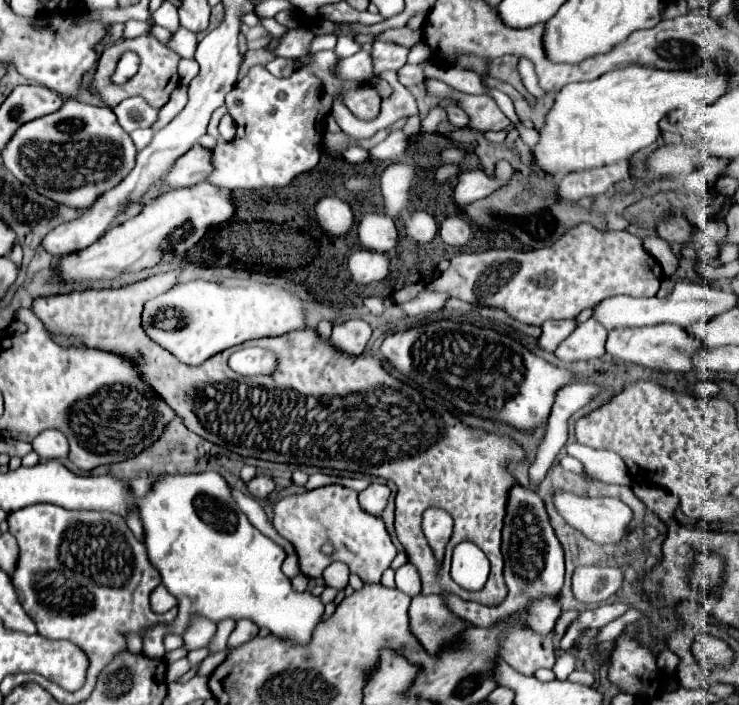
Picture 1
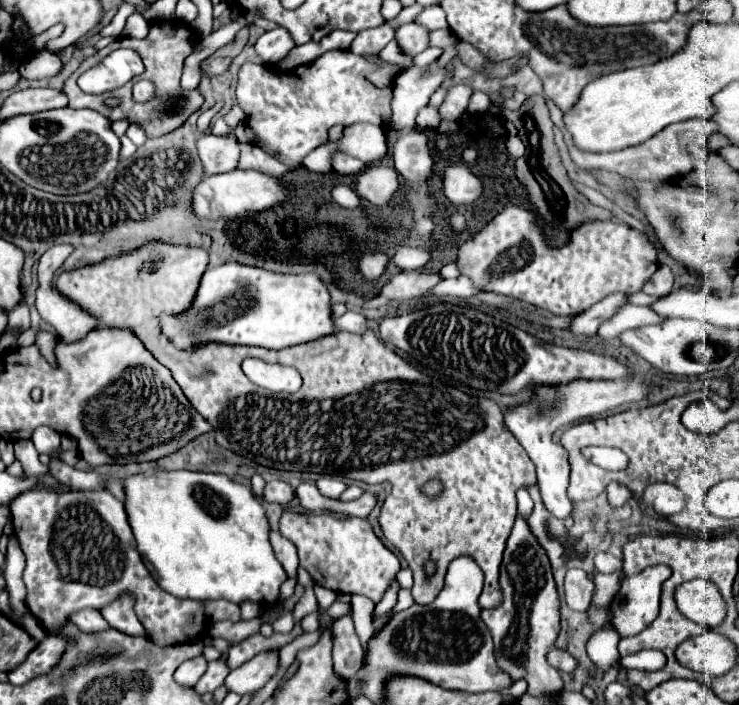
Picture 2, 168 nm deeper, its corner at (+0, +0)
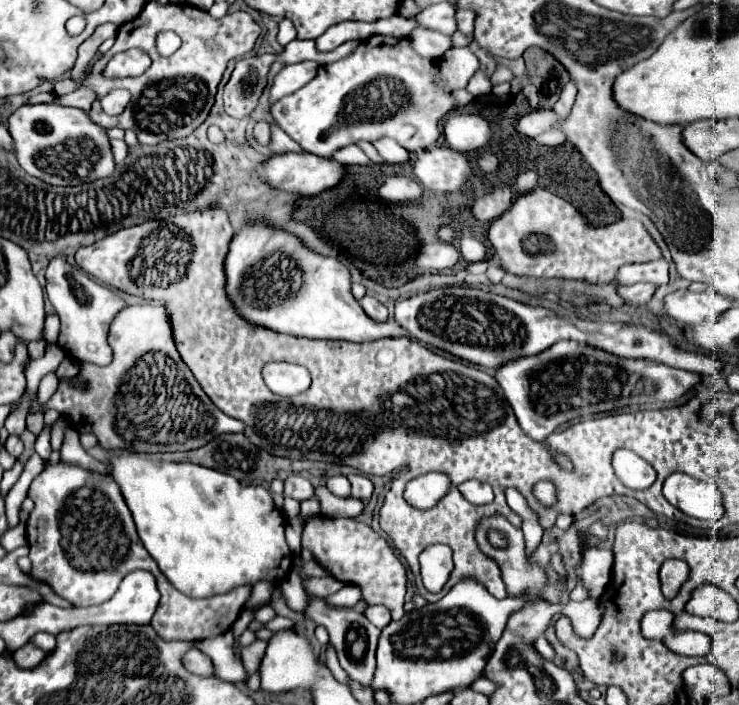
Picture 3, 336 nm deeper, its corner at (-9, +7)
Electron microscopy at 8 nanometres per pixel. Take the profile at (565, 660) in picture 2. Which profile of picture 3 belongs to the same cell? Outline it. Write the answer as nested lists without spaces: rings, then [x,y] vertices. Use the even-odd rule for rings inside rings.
[[[537,637],[537,639],[535,639],[535,647],[537,647],[537,651],[539,651],[545,659],[549,659],[549,661],[555,659],[555,649],[553,649],[553,645],[551,645],[545,637]]]

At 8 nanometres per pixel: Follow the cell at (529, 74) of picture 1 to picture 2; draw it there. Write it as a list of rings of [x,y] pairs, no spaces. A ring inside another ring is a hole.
[[[548,100],[548,108],[550,108],[550,116],[552,122],[560,128],[560,132],[564,134],[564,142],[570,148],[570,158],[578,164],[578,168],[582,170],[592,170],[592,168],[600,168],[600,170],[610,170],[610,172],[618,172],[630,178],[638,178],[638,180],[662,180],[662,178],[672,178],[672,176],[682,176],[688,174],[694,168],[694,154],[692,150],[698,146],[696,138],[702,138],[704,142],[716,132],[716,122],[712,120],[686,120],[686,122],[678,122],[678,124],[670,124],[666,126],[660,134],[648,138],[646,142],[632,146],[632,148],[624,148],[618,152],[606,152],[606,154],[590,154],[590,152],[580,152],[564,122],[562,122],[562,112]]]

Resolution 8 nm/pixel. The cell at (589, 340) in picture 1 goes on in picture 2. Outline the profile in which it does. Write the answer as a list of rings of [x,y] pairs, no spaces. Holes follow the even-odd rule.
[[[628,304],[614,318],[604,322],[600,326],[598,334],[602,336],[602,340],[612,340],[618,334],[622,334],[624,330],[632,330],[636,326],[650,326],[650,324],[656,324],[656,322],[662,322],[662,316],[658,316],[654,310]]]

